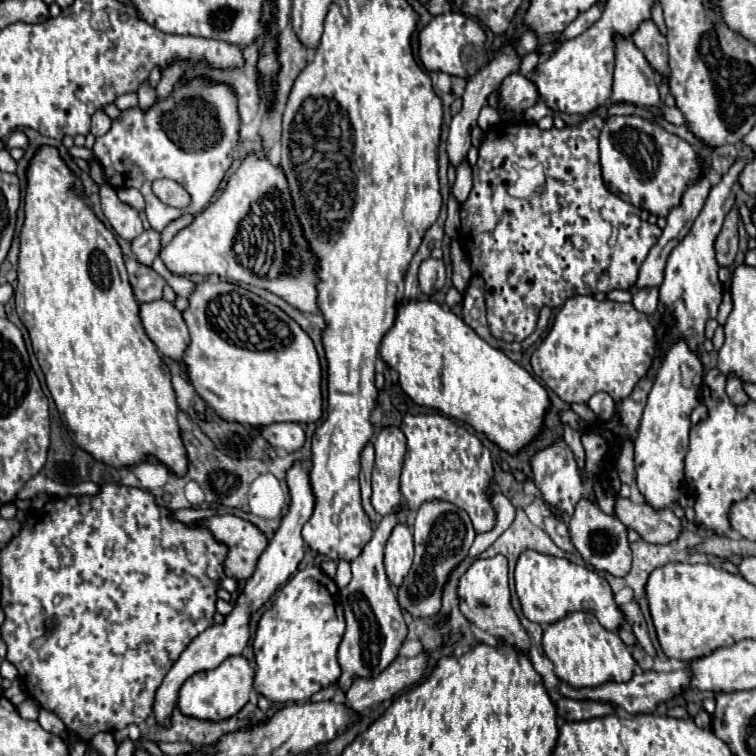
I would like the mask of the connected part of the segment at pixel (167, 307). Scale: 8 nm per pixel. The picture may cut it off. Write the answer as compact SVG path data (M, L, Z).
M165 299L139 303L139 319L157 349L181 365L181 353L185 351L185 343L189 343L189 331L175 305Z

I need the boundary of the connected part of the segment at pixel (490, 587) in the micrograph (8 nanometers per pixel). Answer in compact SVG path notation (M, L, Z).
M495 555L489 559L473 559L469 569L461 575L457 583L457 599L461 613L479 629L491 633L497 639L505 639L509 645L517 647L519 651L529 653L529 637L523 625L519 623L513 607L511 607L511 591L509 591L509 577L507 577L507 559L503 555Z

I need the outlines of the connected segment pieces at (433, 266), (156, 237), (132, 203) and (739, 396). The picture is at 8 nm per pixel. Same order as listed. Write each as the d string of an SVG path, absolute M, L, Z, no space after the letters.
M425 259L419 269L419 287L425 295L433 295L445 285L445 269L441 259Z
M153 229L143 231L139 235L139 239L131 241L131 251L133 251L135 259L141 265L147 265L147 267L151 267L151 263L157 257L159 249L161 249L161 235L157 231L153 231Z
M119 189L117 191L117 197L123 203L127 203L129 207L137 209L137 211L143 211L145 209L145 199L143 199L143 195L137 189Z
M729 373L729 375L727 375L727 395L729 395L729 399L731 399L733 403L737 403L737 405L743 405L743 403L747 403L747 401L749 401L747 393L743 391L741 381L739 381L733 373Z

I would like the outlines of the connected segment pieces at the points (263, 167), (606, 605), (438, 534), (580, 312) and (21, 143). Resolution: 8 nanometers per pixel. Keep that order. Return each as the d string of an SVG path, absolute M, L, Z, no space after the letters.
M247 155L241 167L233 173L223 193L211 201L205 211L195 215L193 223L181 229L167 247L159 253L165 267L175 275L219 275L231 283L247 283L261 289L267 289L281 299L285 299L295 309L317 313L317 265L313 253L305 245L301 237L301 225L297 225L297 217L293 217L293 203L289 197L289 185L281 167L273 167L267 157Z
M533 551L521 553L517 567L515 567L515 589L521 599L525 617L539 625L557 623L565 615L569 615L573 611L581 611L581 609L593 613L601 621L601 625L605 625L605 629L609 629L613 633L619 631L621 623L625 621L623 611L613 601L613 593L611 593L607 579L603 579L599 573L595 573L583 565L575 565L567 559L549 557L549 555L533 553Z
M425 501L415 517L413 525L413 539L415 539L415 561L405 577L403 585L399 587L399 603L405 611L409 611L413 617L433 617L441 609L441 589L447 581L447 575L455 565L467 557L469 547L475 539L475 529L471 525L469 515L455 507L449 501Z
M571 297L555 315L555 323L531 357L531 367L565 403L587 403L599 391L609 393L617 403L627 399L641 377L645 377L655 355L655 325L651 317L637 313L631 303L597 301L595 297Z
M13 131L11 137L9 137L9 143L7 143L7 149L13 149L13 147L21 147L21 149L27 149L29 147L29 139L23 131Z

